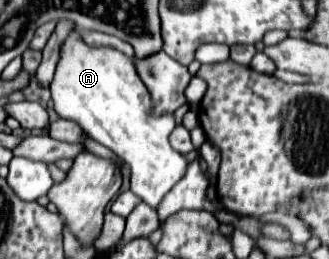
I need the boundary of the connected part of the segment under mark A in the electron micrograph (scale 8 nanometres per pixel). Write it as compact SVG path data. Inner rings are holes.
M75 27L63 41L63 47L59 51L59 63L55 77L49 85L51 89L51 99L53 99L53 109L59 117L63 119L75 119L91 139L97 143L109 147L113 153L117 153L131 169L131 191L139 195L149 207L157 207L161 199L167 195L167 191L185 175L187 171L187 161L181 153L171 149L169 145L169 135L175 129L173 115L161 115L153 117L151 115L151 99L147 95L147 89L143 87L143 81L139 79L135 71L133 59L125 57L121 51L115 47L93 47L83 41L83 33Z

